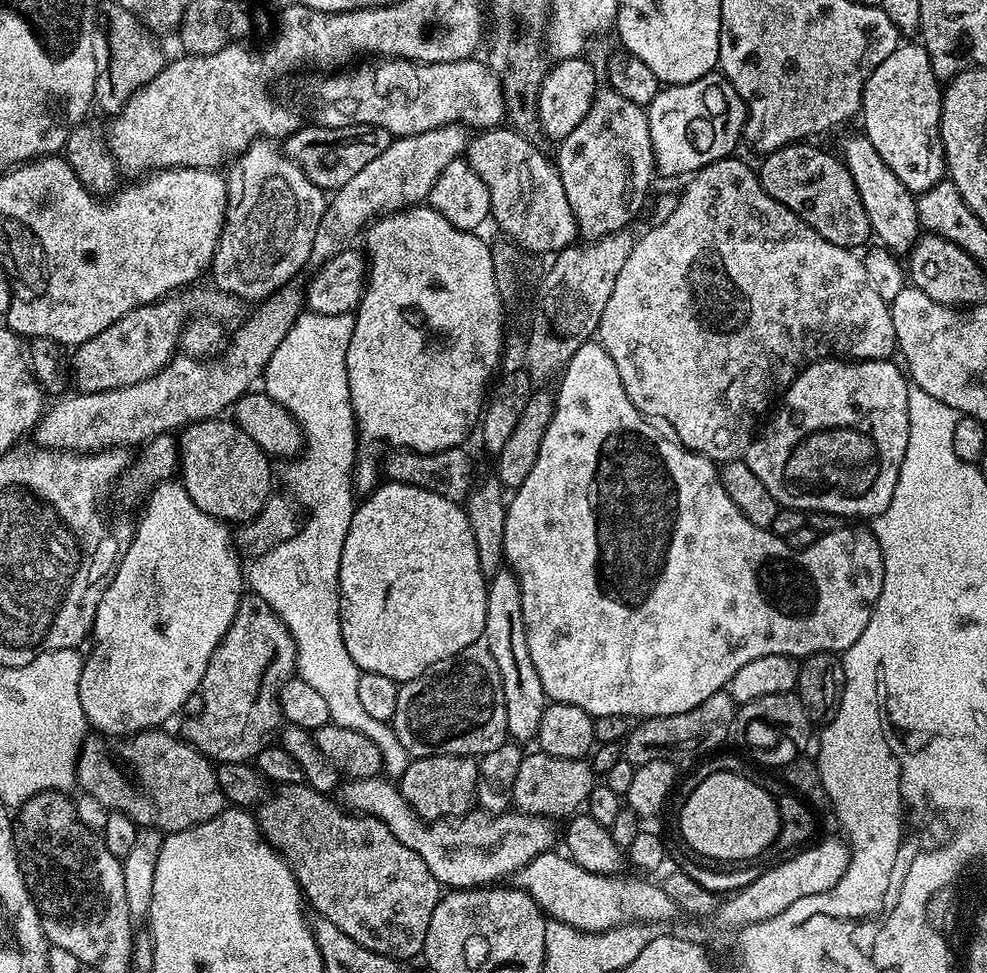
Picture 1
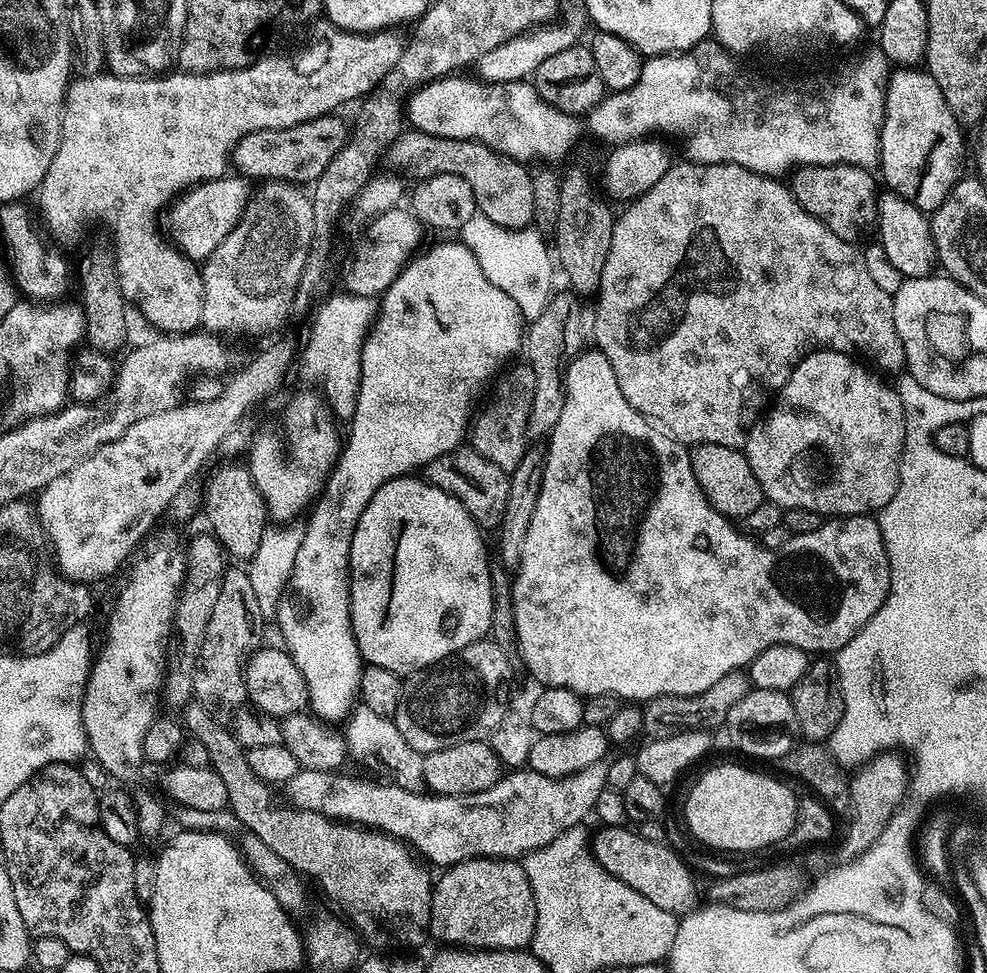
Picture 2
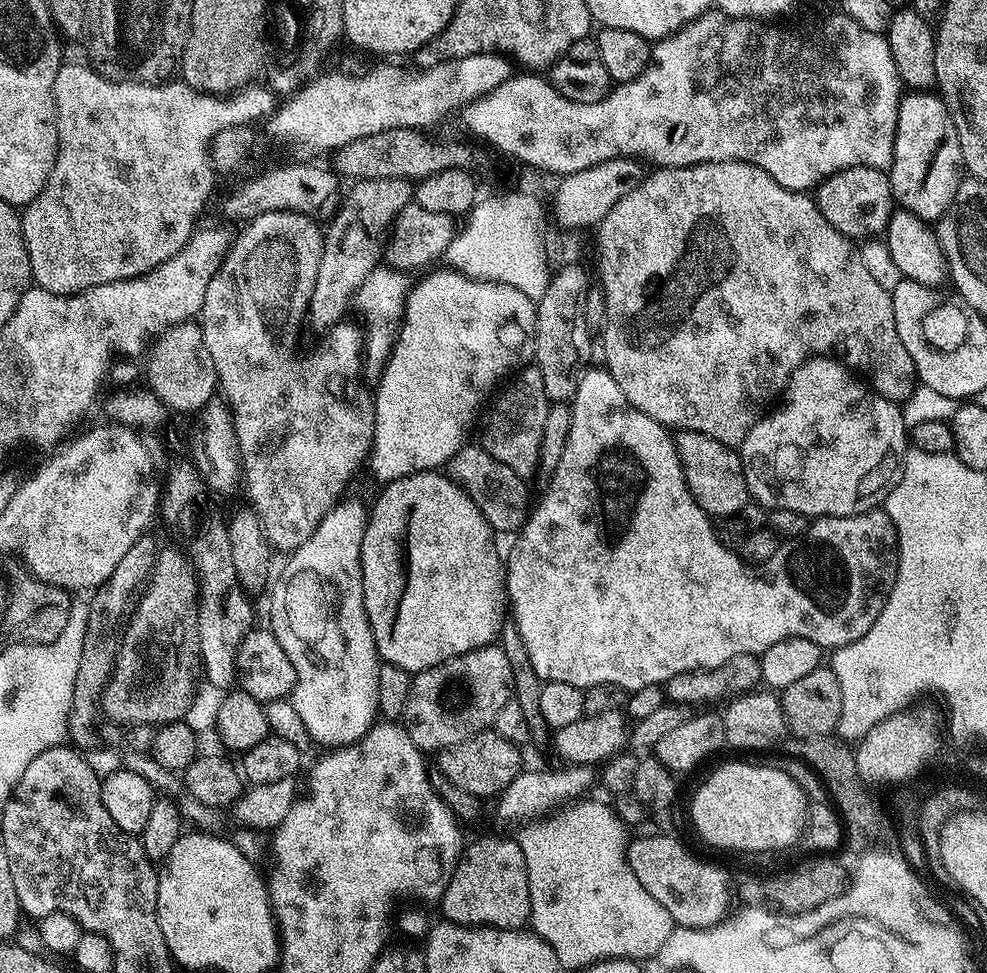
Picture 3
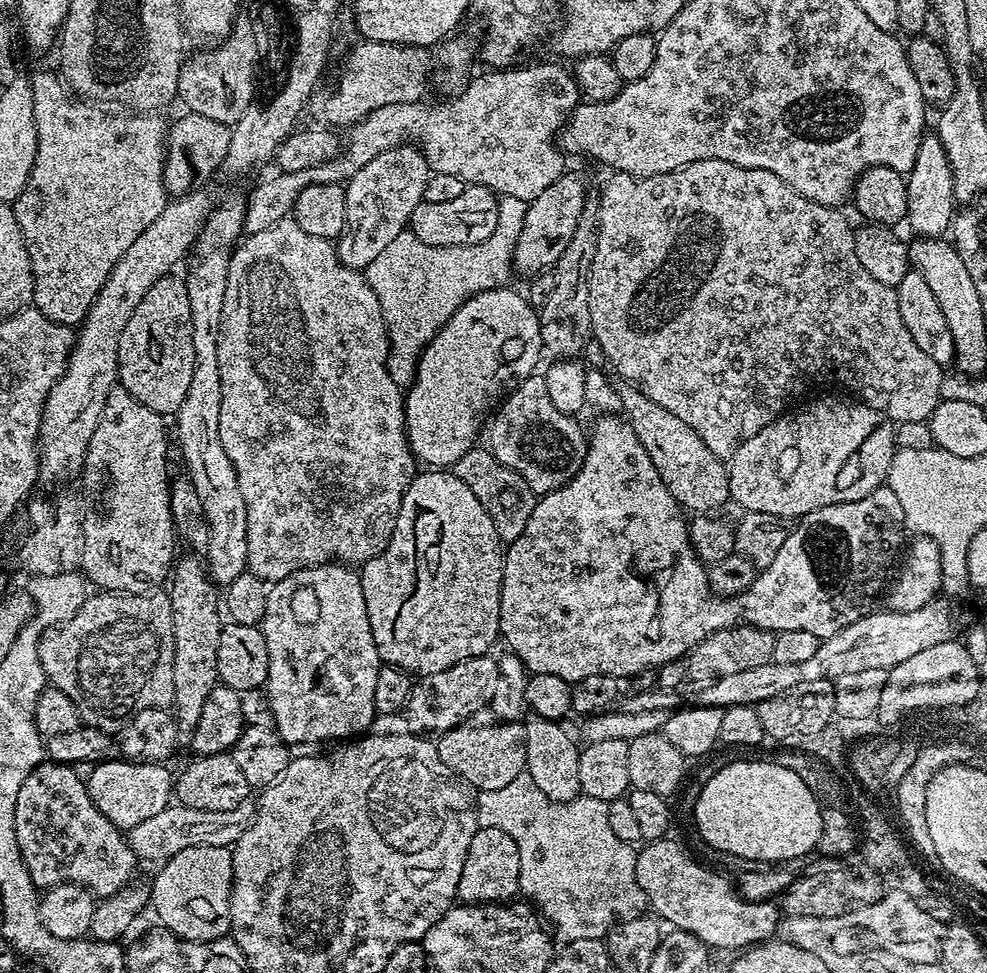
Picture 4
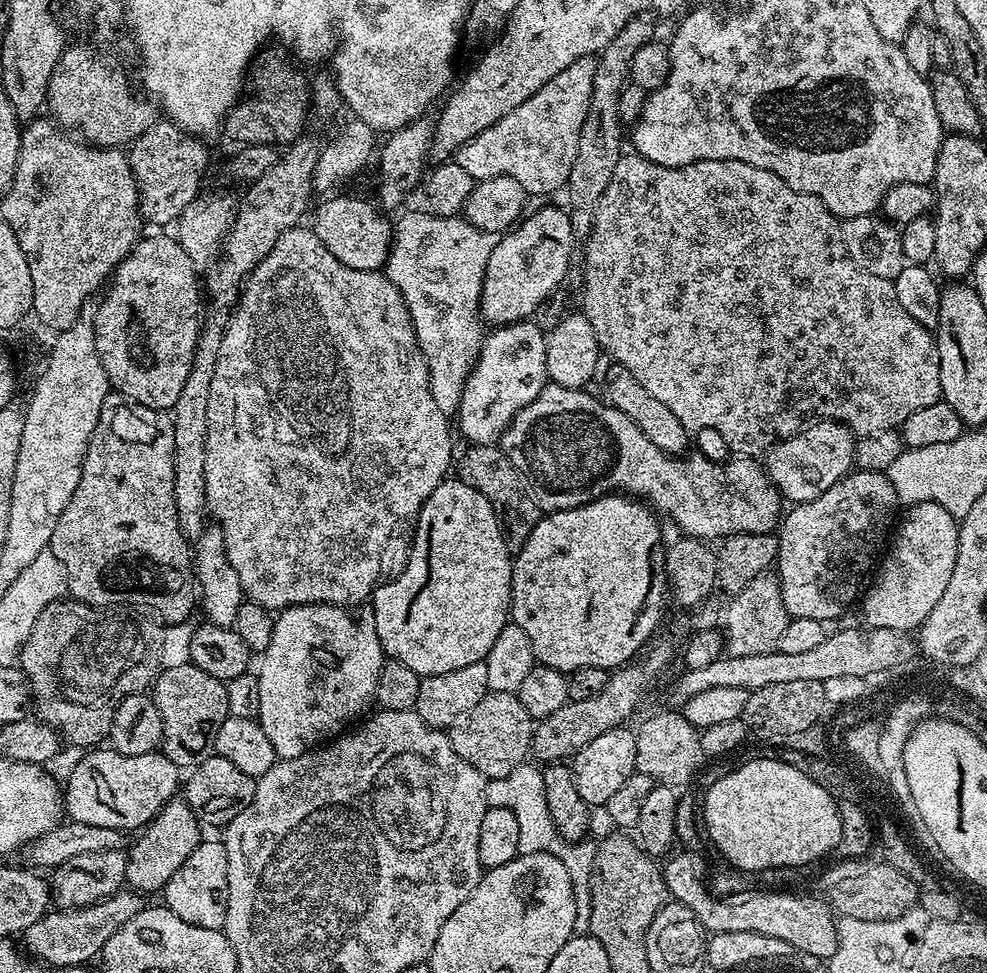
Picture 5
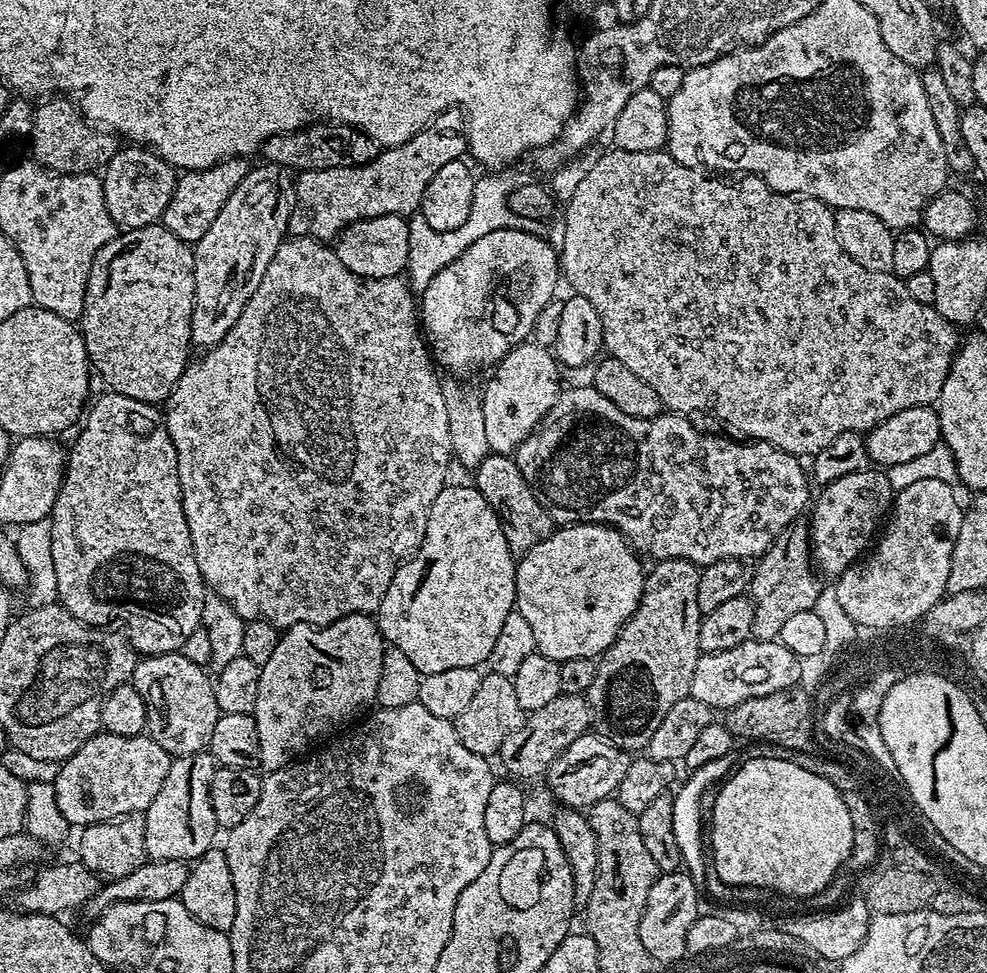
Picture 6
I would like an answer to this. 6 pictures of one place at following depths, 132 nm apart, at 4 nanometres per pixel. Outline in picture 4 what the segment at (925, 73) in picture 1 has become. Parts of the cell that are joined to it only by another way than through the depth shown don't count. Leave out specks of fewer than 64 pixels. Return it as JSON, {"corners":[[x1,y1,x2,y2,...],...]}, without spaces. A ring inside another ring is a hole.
{"corners":[[934,134,925,135,924,141,918,146,918,158,906,173,906,183,906,224,916,231,917,237,947,237,958,211,958,201,954,194,954,178,946,150,942,150,942,142]]}

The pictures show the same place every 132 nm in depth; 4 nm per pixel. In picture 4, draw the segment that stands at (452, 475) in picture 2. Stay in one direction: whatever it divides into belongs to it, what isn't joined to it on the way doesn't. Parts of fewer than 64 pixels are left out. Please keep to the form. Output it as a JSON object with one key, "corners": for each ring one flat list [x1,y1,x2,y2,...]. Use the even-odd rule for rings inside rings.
{"corners":[[473,446,466,454,462,454,454,471,459,480,466,482,466,486,474,490,474,498,478,498,486,514,490,514,501,545,514,543,521,536,522,530,526,530,526,522,530,522,530,514,534,514,538,499,536,492,530,490,526,478,522,478,522,474,518,474,510,466,502,466,502,462,498,462,498,458,494,458,494,454,484,446]]}

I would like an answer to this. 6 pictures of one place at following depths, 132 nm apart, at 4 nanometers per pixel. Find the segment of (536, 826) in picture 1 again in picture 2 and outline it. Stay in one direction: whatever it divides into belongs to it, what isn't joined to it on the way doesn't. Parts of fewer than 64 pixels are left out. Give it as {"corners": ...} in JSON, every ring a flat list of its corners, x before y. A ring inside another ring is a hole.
{"corners":[[601,758,564,779,544,776,531,770,526,776,518,776,512,770,507,773,508,784,498,781,485,791,448,796,428,794,428,797,406,790,400,784,378,784,356,776,344,776,332,770,324,772,301,769,288,781,286,791,289,796,287,799,295,807,385,833,399,841,407,842,416,852,418,850,432,863,440,866,439,868,447,868,478,857,519,859,535,849,544,848,566,829,581,825,586,814,589,815,595,809,598,795,608,787,608,766,609,761]]}

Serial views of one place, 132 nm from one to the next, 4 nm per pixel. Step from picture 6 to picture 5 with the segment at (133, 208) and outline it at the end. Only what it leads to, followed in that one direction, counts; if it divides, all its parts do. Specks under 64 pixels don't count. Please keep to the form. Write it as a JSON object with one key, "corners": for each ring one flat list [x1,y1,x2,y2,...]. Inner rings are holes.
{"corners":[[167,118,157,119,146,134,133,140,126,155,130,162,130,170,134,174,134,182,140,199,140,214,145,221,152,224,168,224,179,221,180,216,194,202,194,198,201,194,205,187,204,175,208,172,208,152,204,149,205,141,199,136,192,136]]}

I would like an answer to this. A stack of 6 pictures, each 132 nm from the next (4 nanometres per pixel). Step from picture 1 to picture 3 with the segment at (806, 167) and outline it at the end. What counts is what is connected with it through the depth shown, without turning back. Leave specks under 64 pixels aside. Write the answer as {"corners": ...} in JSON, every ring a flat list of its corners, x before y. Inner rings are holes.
{"corners":[[854,166,835,172,815,189,814,199,818,210,822,210,830,226,856,242,879,237,887,229,894,211,892,184,888,181,888,172,870,166]]}

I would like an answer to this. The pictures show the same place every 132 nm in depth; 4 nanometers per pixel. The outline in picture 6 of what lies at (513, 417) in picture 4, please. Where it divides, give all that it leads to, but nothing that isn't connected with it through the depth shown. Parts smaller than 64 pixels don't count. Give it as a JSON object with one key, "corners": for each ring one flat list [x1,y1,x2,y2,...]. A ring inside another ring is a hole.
{"corners":[[568,386,561,391,560,397,554,402,550,411,544,415,537,428,518,445,514,459,518,470,522,470,522,478,526,478,526,482,530,482,534,494,540,499,542,506,546,506,553,521,564,526,604,524,607,528,616,528,641,557,652,556,653,561,689,560,690,563,697,566,716,564,719,560,749,562,748,560,755,561,757,558,763,557,767,553,764,551,768,547,771,549,783,537,785,530,792,527,792,523,801,515,800,511,804,507,804,511,809,507,808,484,810,485,810,480,806,475,805,465,803,468,800,465,803,463,797,457,790,455,789,452,783,452,780,448,775,448,772,444,745,442,740,438,727,440,724,436,707,436,706,433,699,432,688,420,691,419,687,415,667,410,661,411,660,415,654,418,634,418,630,414,622,414,622,410,618,410,618,406,614,406,614,402,610,402,610,398,602,398,602,394,598,394,596,388]]}

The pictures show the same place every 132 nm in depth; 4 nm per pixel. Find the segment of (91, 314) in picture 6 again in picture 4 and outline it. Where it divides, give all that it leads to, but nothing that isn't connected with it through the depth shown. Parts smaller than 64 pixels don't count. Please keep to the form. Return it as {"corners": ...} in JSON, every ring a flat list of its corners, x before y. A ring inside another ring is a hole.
{"corners":[[172,274,164,276,158,282,154,282,154,286,150,286,150,290,146,290,142,302,138,302,134,314,130,314,130,322,126,322,126,326,122,330,118,342,118,358,116,359,116,375,119,387,125,388,131,396,138,398,138,402,142,402,142,406,150,406,150,410,161,414,174,414,180,409,182,401,186,399,186,390,190,390,190,378,194,378,194,334,190,326,190,298,184,280,180,278,175,280,174,277,175,275]]}

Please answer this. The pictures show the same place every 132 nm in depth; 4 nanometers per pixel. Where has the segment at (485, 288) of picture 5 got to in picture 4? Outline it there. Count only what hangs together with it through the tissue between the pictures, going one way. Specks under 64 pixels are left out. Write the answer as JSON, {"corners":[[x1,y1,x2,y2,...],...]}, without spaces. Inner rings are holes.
{"corners":[[565,174,554,182,554,186,546,186,546,190,542,190,542,194,538,194,538,198,525,207,528,209,520,220,520,233,512,251,512,262,517,273,555,268,558,258,562,258,562,250,566,250,570,242,570,234,574,234,574,226,578,226,585,199,583,182,576,176]]}

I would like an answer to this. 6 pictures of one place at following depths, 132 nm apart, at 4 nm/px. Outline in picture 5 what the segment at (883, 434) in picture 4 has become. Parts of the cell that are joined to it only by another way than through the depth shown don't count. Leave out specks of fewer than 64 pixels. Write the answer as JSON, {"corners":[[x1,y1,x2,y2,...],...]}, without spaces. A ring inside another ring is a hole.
{"corners":[[817,419,794,433,790,438,772,445,766,453,768,477,781,497,793,505,805,504,818,494,826,494,843,476,853,471,857,437,837,420]]}

